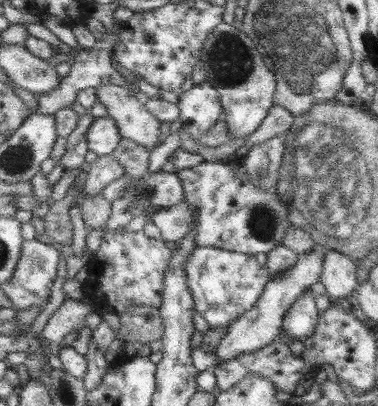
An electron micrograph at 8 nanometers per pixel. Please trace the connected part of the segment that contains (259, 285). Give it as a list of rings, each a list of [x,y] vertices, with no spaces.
[[[196,246],[196,249],[189,255],[187,262],[185,263],[185,271],[187,271],[188,286],[190,291],[192,287],[200,287],[200,291],[206,299],[208,305],[198,305],[196,309],[208,319],[208,323],[216,329],[222,327],[229,327],[230,324],[234,323],[236,319],[242,317],[244,313],[247,313],[252,309],[252,306],[256,305],[260,300],[260,297],[264,294],[266,285],[270,283],[272,279],[272,271],[267,265],[260,265],[256,261],[256,257],[252,254],[233,252],[227,249],[218,249],[210,246]]]

